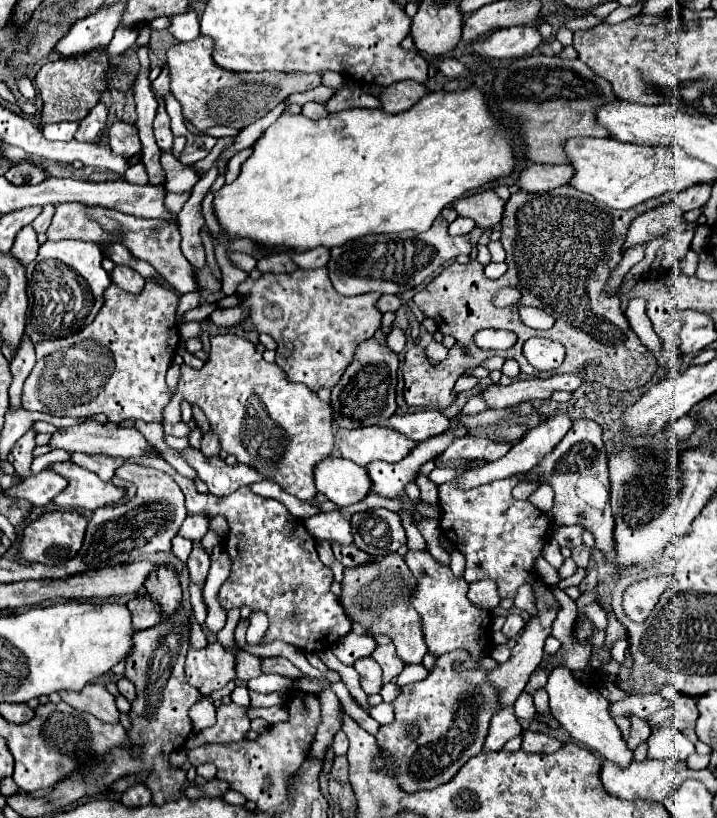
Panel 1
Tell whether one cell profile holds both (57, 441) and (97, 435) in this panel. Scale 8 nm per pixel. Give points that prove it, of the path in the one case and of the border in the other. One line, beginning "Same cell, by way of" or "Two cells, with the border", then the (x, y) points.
Same cell, by way of (78, 437)

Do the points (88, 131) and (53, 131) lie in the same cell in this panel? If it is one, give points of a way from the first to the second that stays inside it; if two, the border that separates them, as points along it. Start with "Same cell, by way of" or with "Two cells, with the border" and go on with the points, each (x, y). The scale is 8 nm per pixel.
Two cells, with the border (74, 139), (75, 134), (79, 129), (80, 121)

